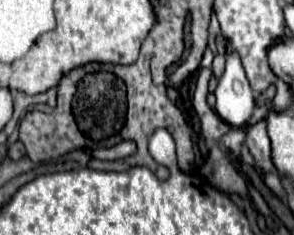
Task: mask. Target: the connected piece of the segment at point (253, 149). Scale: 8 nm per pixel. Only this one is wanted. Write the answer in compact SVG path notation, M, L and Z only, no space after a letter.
M265 117L249 129L245 143L247 143L249 153L253 155L257 167L261 167L263 171L277 173L277 169L273 167L273 159L271 159L271 143L269 143L269 135L265 131Z

